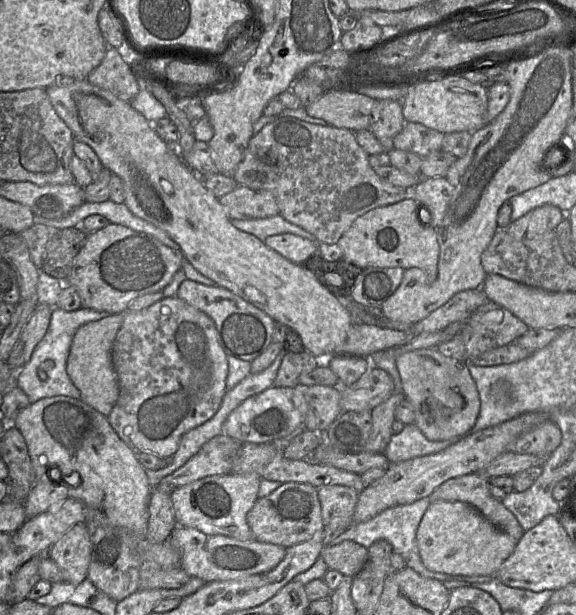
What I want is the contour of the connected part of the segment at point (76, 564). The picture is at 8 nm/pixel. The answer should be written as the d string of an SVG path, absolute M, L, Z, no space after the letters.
M78 523L63 534L46 555L62 570L65 581L79 584L87 578L92 528Z

